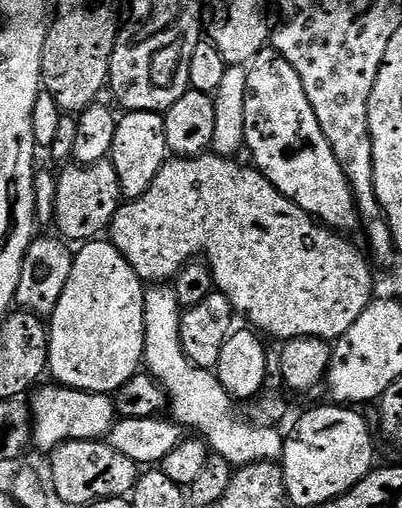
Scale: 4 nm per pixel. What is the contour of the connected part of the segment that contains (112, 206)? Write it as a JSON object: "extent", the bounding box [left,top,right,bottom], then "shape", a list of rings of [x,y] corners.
{"extent":[55,159,123,243],"shape":[[[109,159],[88,167],[76,163],[70,164],[70,166],[70,169],[62,171],[61,177],[59,173],[59,176],[56,178],[55,229],[58,229],[56,232],[66,242],[74,243],[73,241],[77,241],[76,243],[84,243],[100,238],[108,230],[109,225],[113,222],[113,217],[117,214],[118,209],[121,208],[123,198],[121,196],[121,188],[119,187],[119,175],[115,175],[115,167],[113,166],[112,160]]]}

